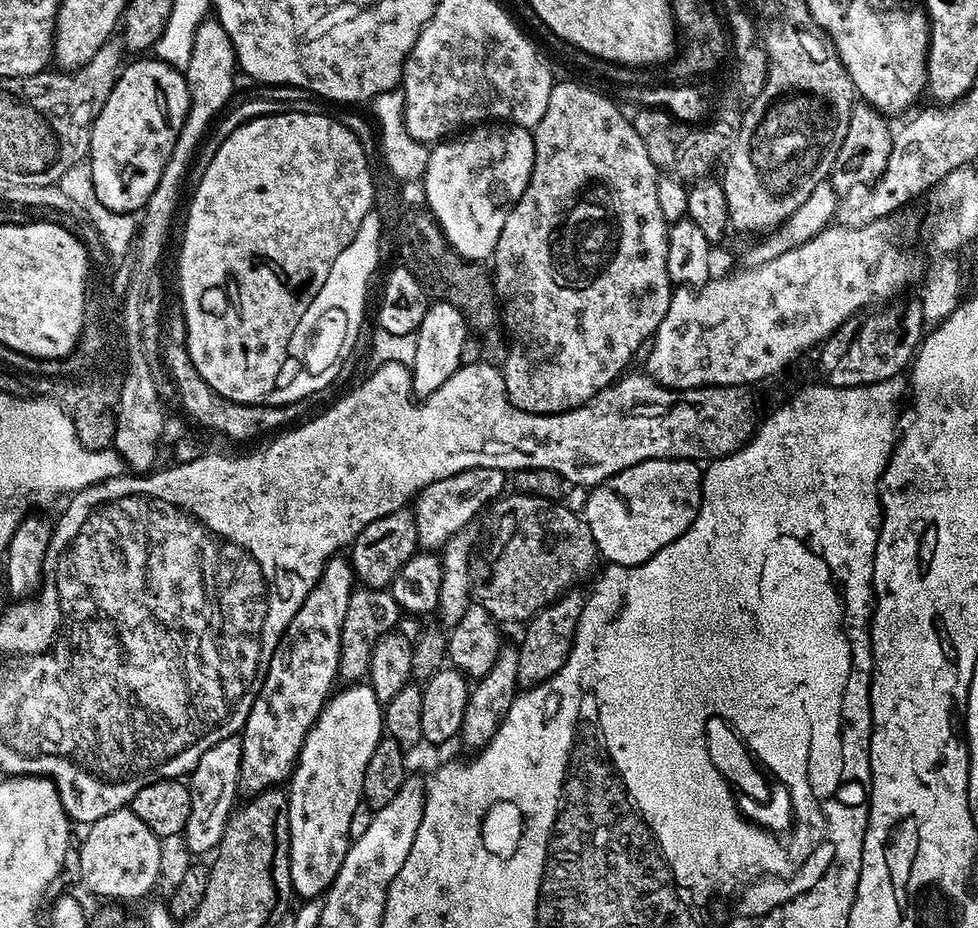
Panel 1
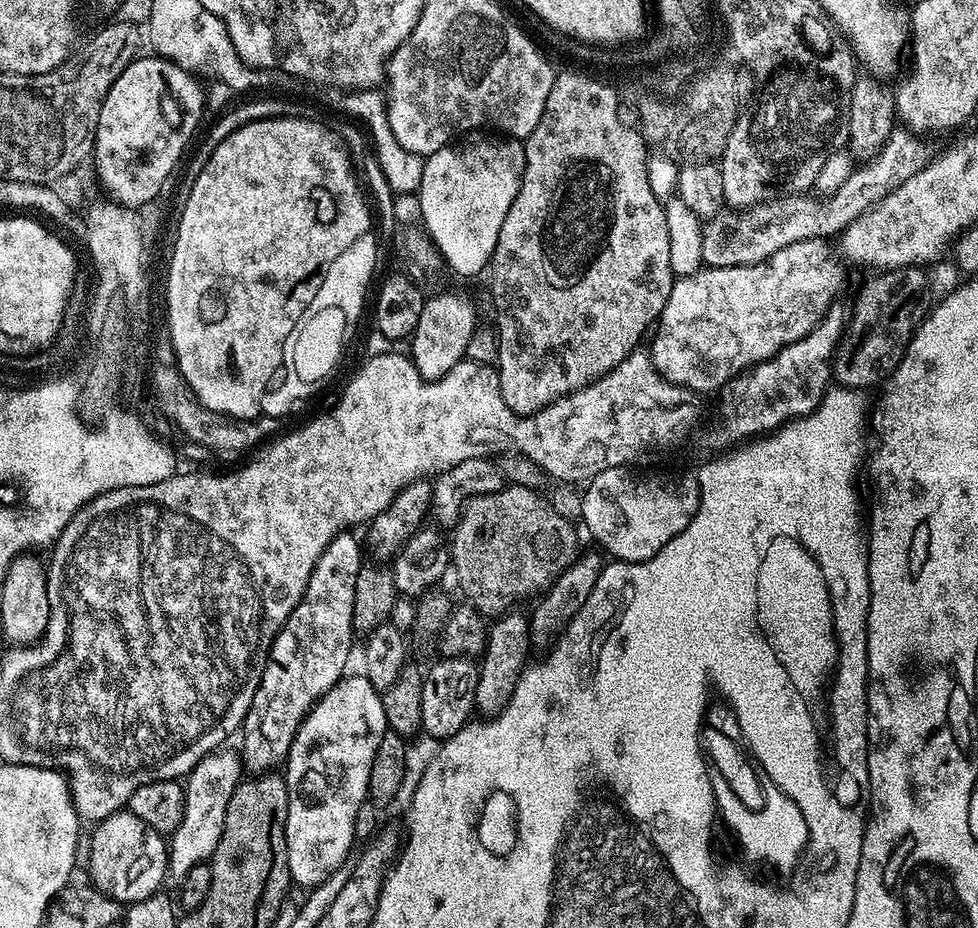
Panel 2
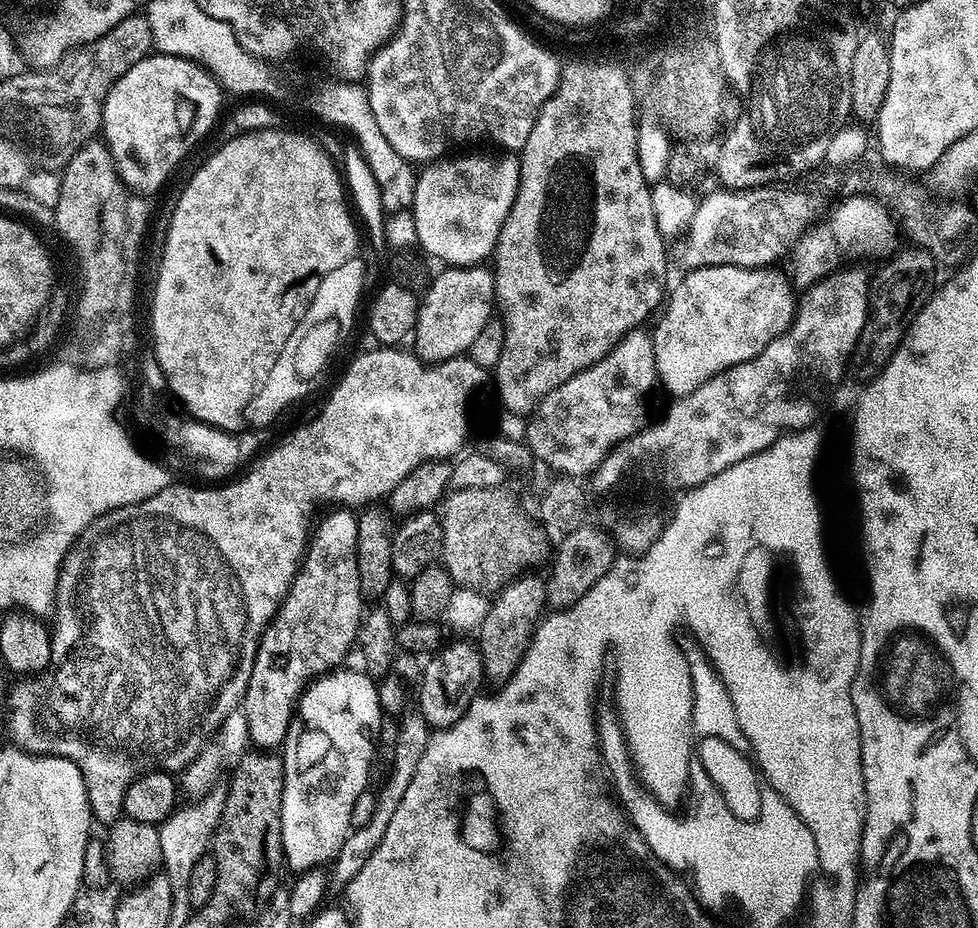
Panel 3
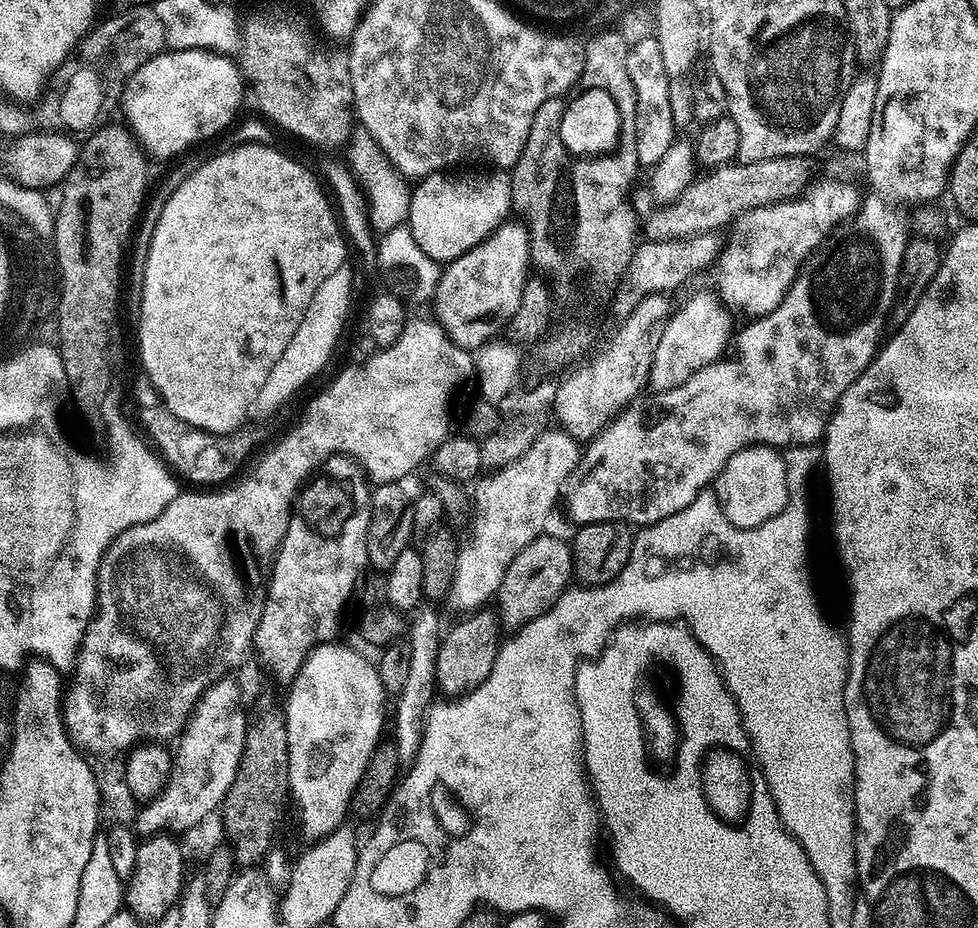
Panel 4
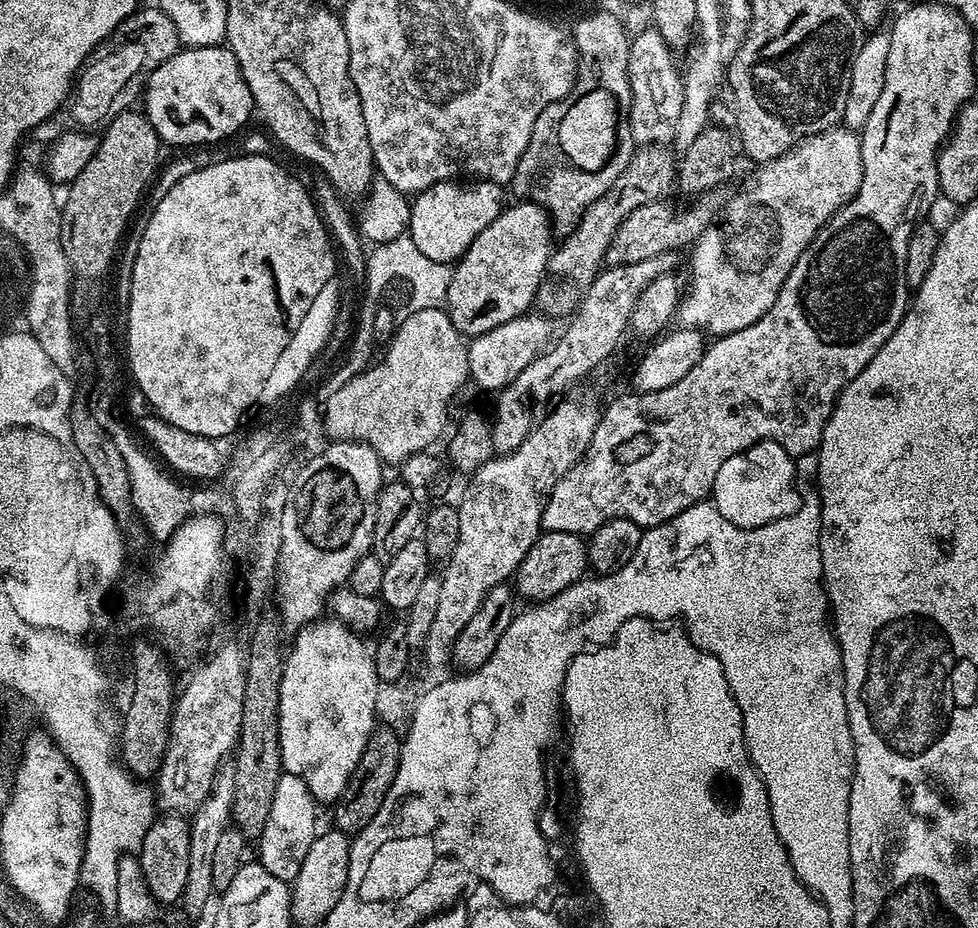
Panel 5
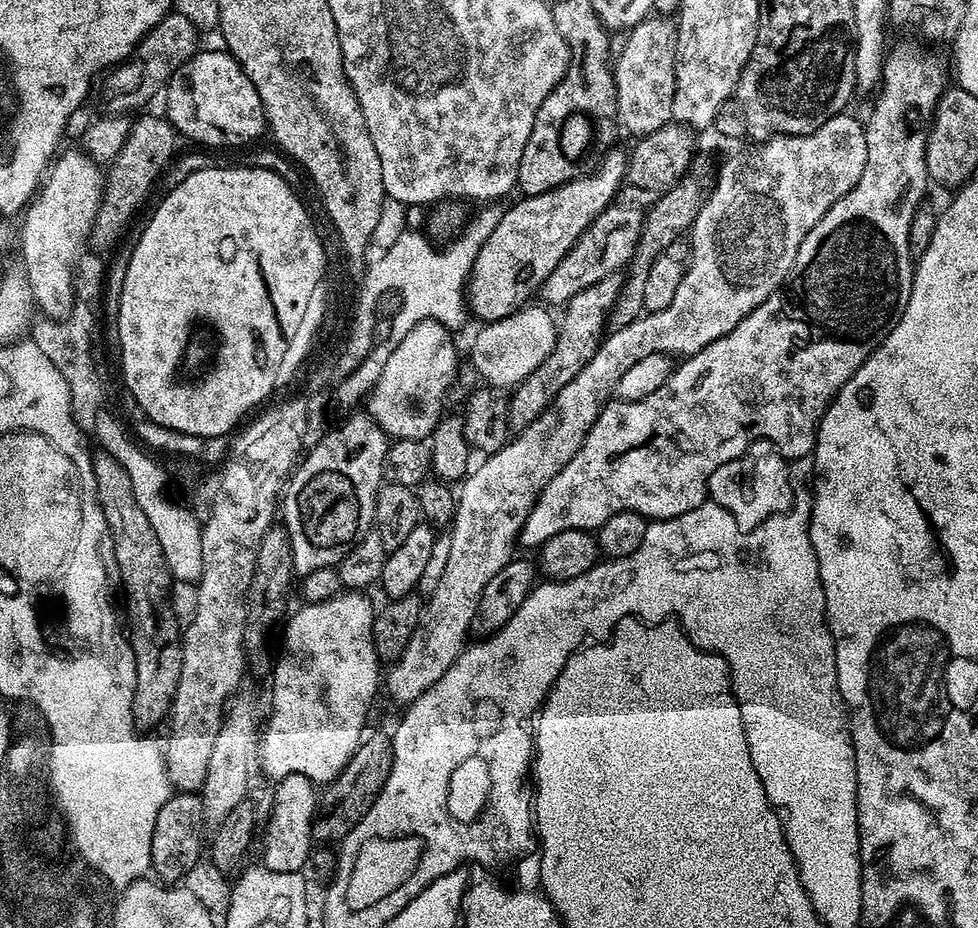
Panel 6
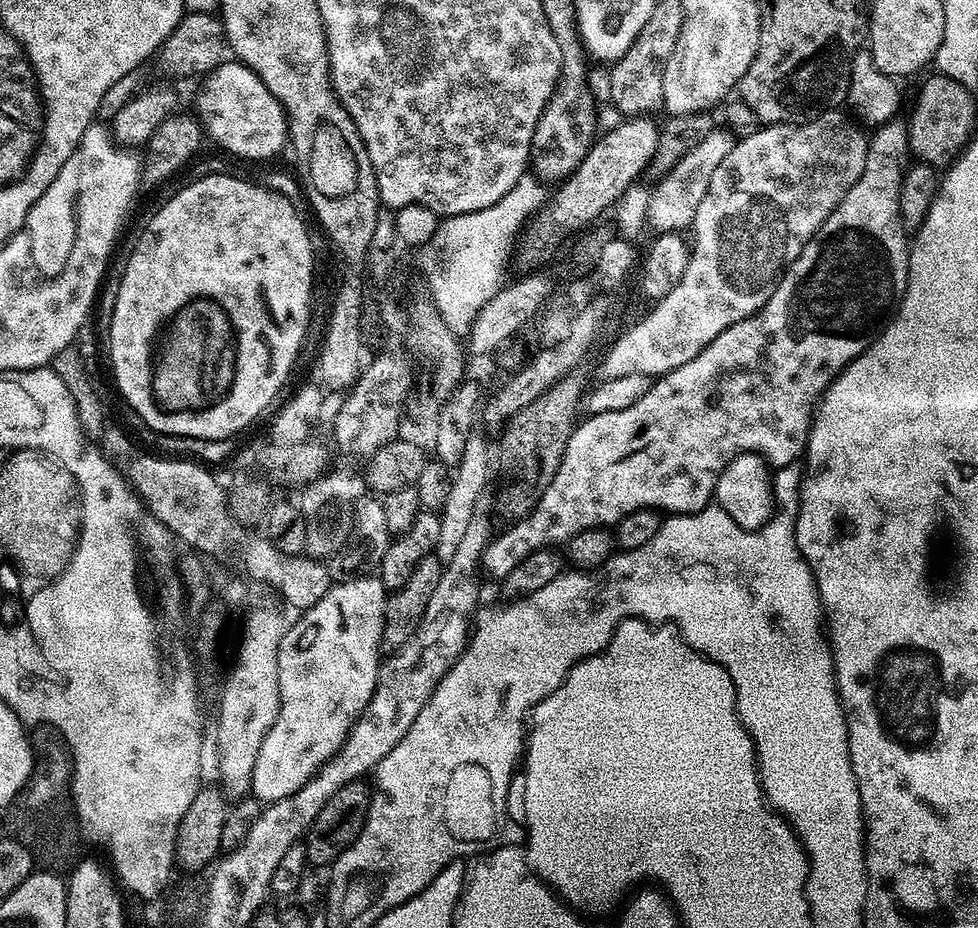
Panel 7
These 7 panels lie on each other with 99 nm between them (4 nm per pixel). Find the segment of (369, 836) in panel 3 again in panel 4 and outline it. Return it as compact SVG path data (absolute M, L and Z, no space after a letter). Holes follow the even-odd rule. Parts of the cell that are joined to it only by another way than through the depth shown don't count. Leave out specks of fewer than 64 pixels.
M424 606L413 615L410 627L407 629L406 643L410 650L410 670L406 674L406 686L402 686L399 696L395 697L396 704L396 737L394 743L398 750L398 758L401 765L411 765L416 759L420 743L424 737L424 722L428 718L428 709L434 703L437 695L436 686L436 659L442 639L442 627L440 628L440 616L435 612L435 607Z

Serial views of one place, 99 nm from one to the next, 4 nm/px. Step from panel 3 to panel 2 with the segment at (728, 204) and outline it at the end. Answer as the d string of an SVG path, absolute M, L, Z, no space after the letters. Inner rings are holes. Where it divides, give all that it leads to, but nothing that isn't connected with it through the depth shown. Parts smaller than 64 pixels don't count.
M898 130L892 131L880 153L873 156L871 160L856 166L846 182L843 182L842 186L838 190L834 190L833 193L821 196L816 194L778 196L774 200L764 200L761 204L752 204L748 208L723 210L717 213L716 216L713 216L704 224L704 233L702 234L704 264L709 268L729 268L730 266L757 264L774 254L778 254L778 250L782 250L796 242L824 240L829 238L828 236L832 236L832 238L839 237L846 226L850 226L850 222L854 222L863 212L873 208L879 200L885 200L890 192L898 186L902 186L902 182L906 182L906 178L914 178L914 174L918 174L918 170L922 170L927 166L930 159L927 148L922 143L916 142L915 137L904 132L900 134L900 132Z

